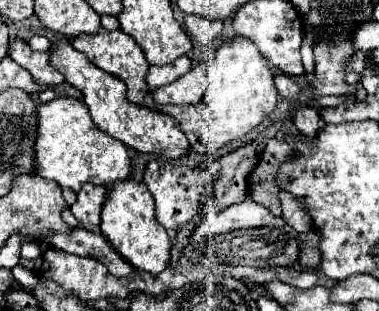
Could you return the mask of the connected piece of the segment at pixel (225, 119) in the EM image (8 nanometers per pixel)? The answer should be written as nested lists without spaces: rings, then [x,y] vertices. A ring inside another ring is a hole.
[[[235,36],[231,42],[219,46],[215,60],[209,68],[209,80],[211,80],[211,88],[197,104],[187,104],[187,106],[155,104],[157,110],[171,114],[181,122],[181,128],[187,134],[191,146],[201,154],[213,154],[223,144],[243,138],[251,128],[261,124],[275,110],[277,104],[273,68],[249,38],[245,40],[243,36]],[[209,102],[217,106],[213,106],[211,110],[207,106]]]

